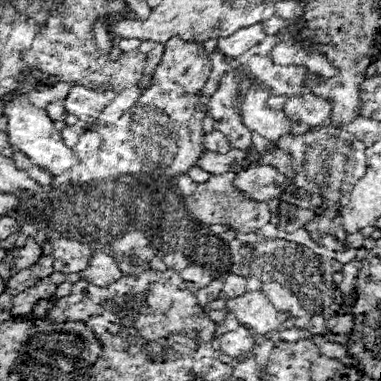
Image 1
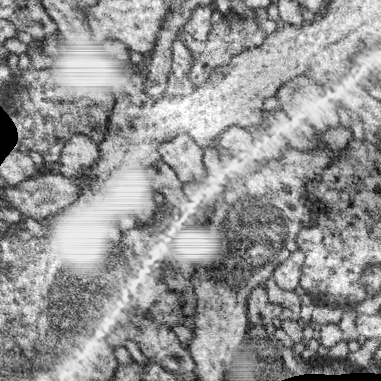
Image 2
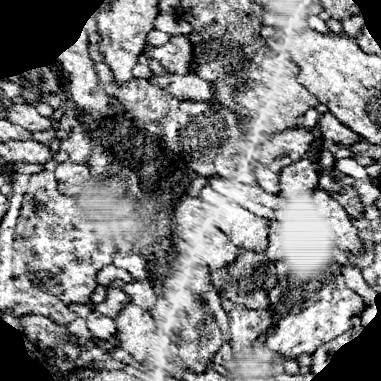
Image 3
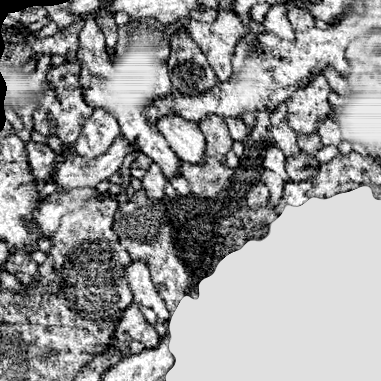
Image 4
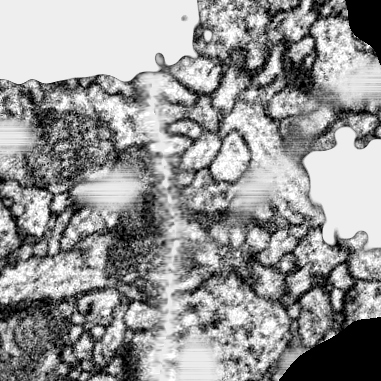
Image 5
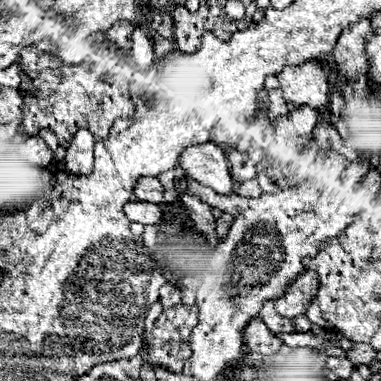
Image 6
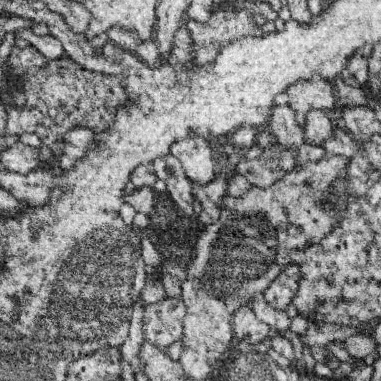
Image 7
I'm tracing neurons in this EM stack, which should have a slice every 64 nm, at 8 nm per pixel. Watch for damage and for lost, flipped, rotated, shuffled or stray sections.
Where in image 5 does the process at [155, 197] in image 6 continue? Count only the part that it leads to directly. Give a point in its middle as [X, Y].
[193, 130]

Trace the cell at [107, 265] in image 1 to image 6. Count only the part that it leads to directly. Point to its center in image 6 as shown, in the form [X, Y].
[297, 298]

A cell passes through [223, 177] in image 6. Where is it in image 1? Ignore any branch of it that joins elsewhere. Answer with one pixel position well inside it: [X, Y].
[259, 183]

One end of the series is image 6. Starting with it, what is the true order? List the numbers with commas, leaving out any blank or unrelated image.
6, 7, 2, 5, 4, 3, 1

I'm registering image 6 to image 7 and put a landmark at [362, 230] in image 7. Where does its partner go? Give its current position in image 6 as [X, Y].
[362, 234]

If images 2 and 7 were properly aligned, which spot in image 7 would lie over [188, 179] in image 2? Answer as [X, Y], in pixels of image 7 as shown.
[194, 171]

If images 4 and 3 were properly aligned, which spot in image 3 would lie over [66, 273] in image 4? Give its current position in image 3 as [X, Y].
[250, 59]

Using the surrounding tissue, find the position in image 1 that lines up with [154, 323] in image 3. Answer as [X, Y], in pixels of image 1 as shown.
[258, 295]

